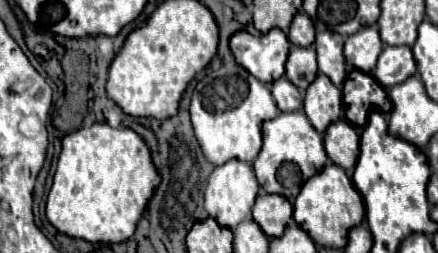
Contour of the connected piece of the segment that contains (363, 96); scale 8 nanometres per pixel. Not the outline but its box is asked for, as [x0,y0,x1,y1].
[343,71,391,127]

